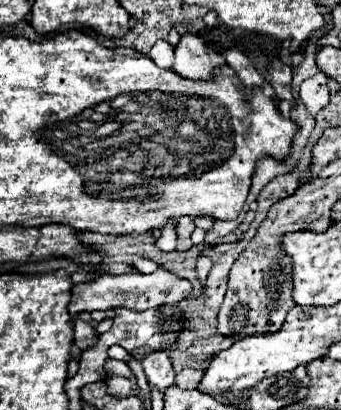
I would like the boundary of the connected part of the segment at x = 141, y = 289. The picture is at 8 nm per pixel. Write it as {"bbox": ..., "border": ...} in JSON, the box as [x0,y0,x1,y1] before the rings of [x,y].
{"bbox":[69,268,193,316],"border":[[[159,268],[153,274],[121,274],[121,276],[99,274],[97,280],[77,284],[77,286],[73,286],[71,292],[73,292],[73,296],[69,302],[69,314],[75,316],[81,310],[93,312],[93,310],[119,308],[119,306],[129,306],[135,310],[147,310],[147,308],[155,308],[161,304],[177,304],[193,292],[193,286],[189,280],[177,278],[173,272]]]}

